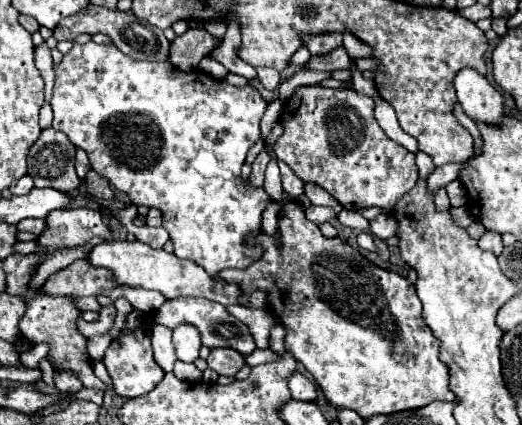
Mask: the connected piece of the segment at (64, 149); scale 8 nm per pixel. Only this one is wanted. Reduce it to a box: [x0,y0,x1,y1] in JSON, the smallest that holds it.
[27,127,81,193]

